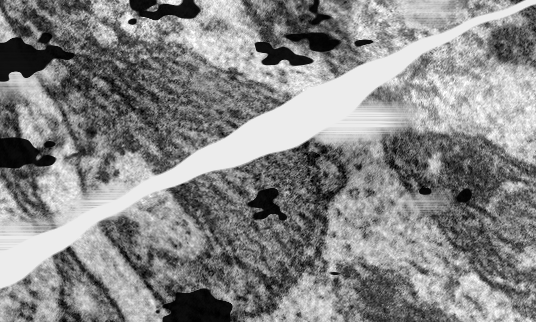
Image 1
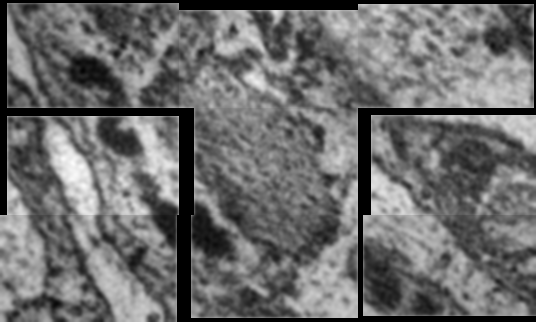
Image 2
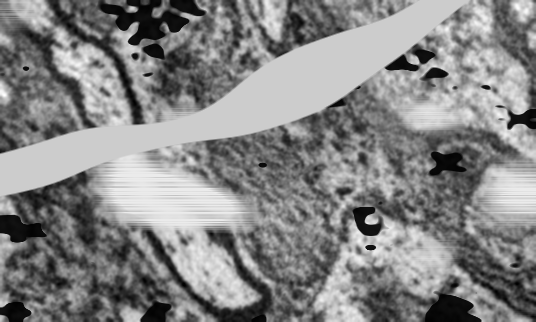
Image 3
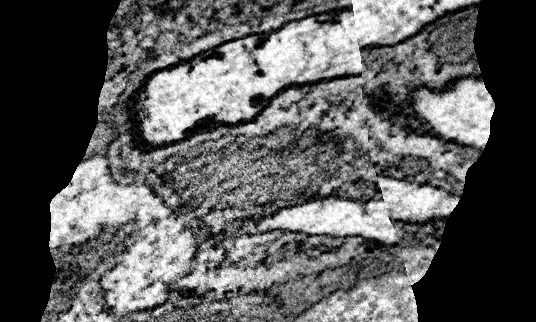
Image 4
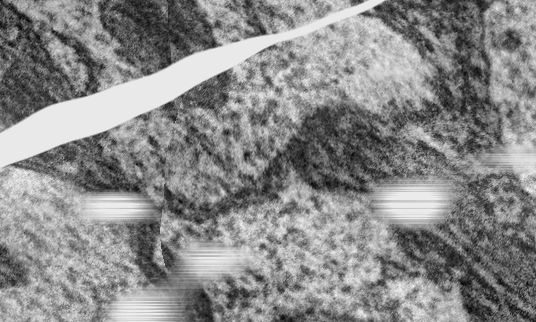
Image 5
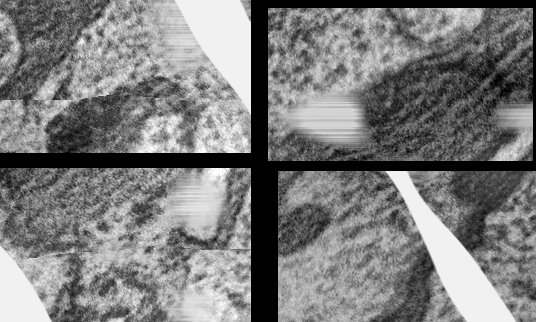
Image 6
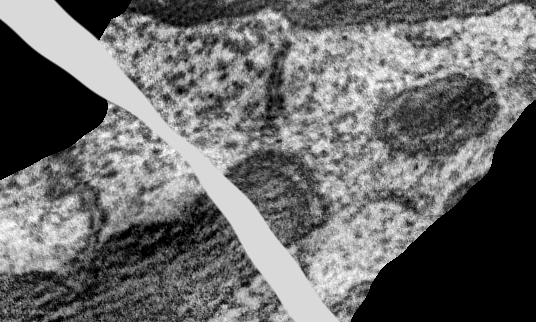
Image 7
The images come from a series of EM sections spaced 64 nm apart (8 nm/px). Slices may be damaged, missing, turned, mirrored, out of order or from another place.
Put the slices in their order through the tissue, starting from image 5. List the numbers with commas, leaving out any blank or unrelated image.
5, 7, 6, 1, 2, 3, 4

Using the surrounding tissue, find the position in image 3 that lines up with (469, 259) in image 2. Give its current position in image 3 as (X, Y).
(475, 276)

